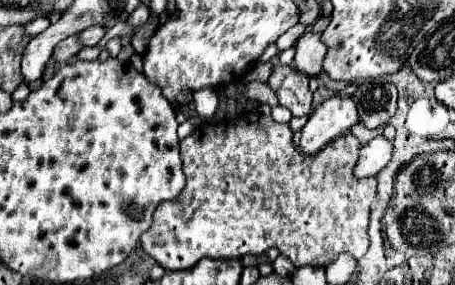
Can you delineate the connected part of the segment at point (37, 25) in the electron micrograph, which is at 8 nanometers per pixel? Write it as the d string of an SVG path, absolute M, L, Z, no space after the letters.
M38 17L38 19L34 19L34 21L30 21L30 23L26 25L26 31L28 31L30 35L38 35L38 33L46 31L48 27L50 27L48 17Z

